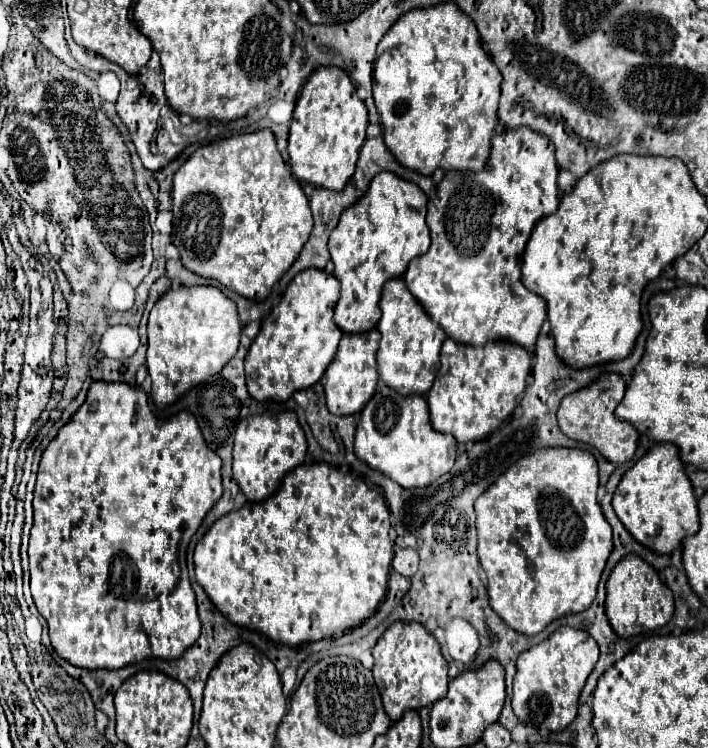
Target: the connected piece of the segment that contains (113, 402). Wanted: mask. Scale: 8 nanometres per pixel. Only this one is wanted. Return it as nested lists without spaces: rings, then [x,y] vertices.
[[[93,382],[83,406],[73,414],[73,418],[59,430],[57,438],[47,446],[43,452],[37,484],[35,484],[35,498],[33,498],[33,526],[29,538],[29,568],[31,568],[31,594],[39,614],[49,624],[49,640],[53,650],[65,658],[67,662],[75,664],[77,668],[87,670],[119,670],[127,664],[139,662],[143,658],[155,656],[163,660],[181,658],[181,654],[191,648],[197,638],[201,636],[201,620],[195,606],[195,592],[191,588],[187,576],[187,546],[193,534],[199,530],[205,514],[213,508],[213,504],[223,496],[221,486],[221,462],[215,452],[205,444],[203,434],[195,422],[191,412],[179,412],[167,420],[155,418],[149,410],[147,394],[139,386],[127,386],[121,382]]]

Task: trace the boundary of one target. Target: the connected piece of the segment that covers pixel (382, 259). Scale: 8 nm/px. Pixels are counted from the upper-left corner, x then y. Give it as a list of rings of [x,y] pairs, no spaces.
[[[381,172],[371,182],[367,198],[347,208],[329,238],[333,276],[341,282],[341,298],[335,306],[333,322],[345,334],[373,330],[381,318],[379,298],[387,280],[399,278],[411,258],[429,248],[429,228],[425,224],[427,196],[423,190],[391,172]]]

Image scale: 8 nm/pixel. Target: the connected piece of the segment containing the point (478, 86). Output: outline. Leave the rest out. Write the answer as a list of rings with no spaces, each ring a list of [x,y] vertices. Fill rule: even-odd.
[[[453,2],[437,4],[431,8],[417,8],[417,10],[403,14],[403,18],[399,18],[395,26],[391,26],[391,30],[383,36],[383,40],[377,46],[377,60],[375,60],[375,70],[373,70],[373,98],[379,110],[379,116],[381,116],[383,140],[389,152],[397,158],[397,162],[415,170],[417,174],[431,176],[437,168],[441,170],[483,170],[485,168],[487,158],[489,158],[493,128],[497,124],[497,104],[499,104],[499,94],[501,94],[499,86],[501,86],[501,74],[497,66],[491,62],[491,58],[485,54],[485,50],[481,48],[481,40],[479,40],[473,20],[467,14],[463,14]]]

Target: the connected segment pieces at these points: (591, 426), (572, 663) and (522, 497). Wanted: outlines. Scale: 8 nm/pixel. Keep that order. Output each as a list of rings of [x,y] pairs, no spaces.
[[[605,374],[585,390],[577,390],[575,394],[569,394],[567,398],[563,398],[557,412],[561,432],[571,440],[591,444],[611,464],[623,464],[631,460],[637,450],[639,434],[629,422],[621,422],[619,418],[615,418],[615,408],[623,400],[623,394],[625,394],[625,382],[619,374]]]
[[[561,626],[541,644],[525,650],[517,658],[517,674],[513,678],[513,712],[515,716],[539,730],[561,732],[577,716],[579,694],[587,676],[599,658],[597,642],[583,630]]]
[[[551,448],[521,458],[477,498],[477,556],[487,572],[489,606],[511,630],[535,636],[553,620],[583,612],[595,600],[601,572],[613,550],[611,526],[597,502],[597,486],[597,462],[591,452]]]

